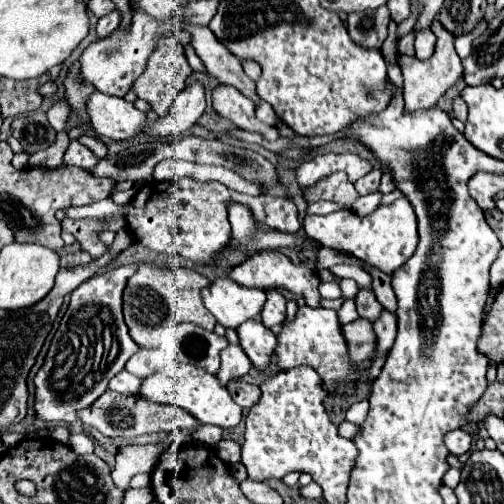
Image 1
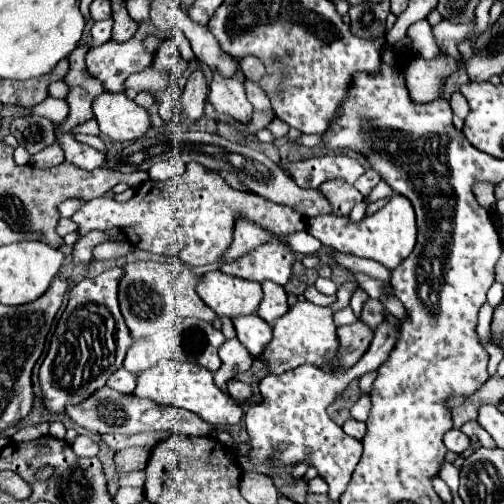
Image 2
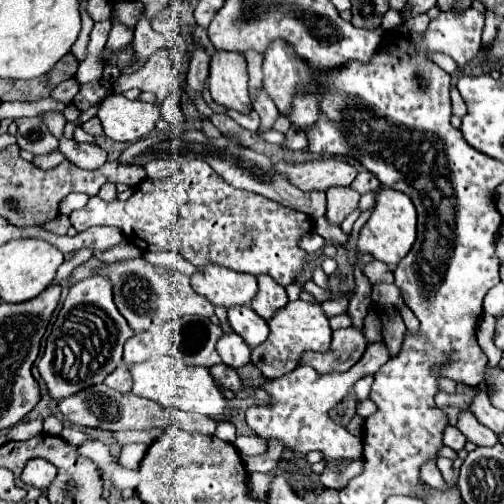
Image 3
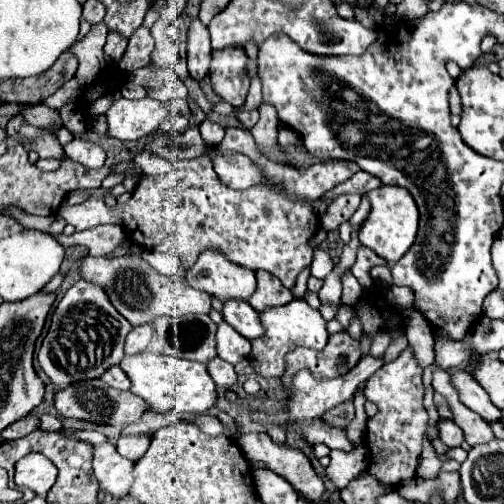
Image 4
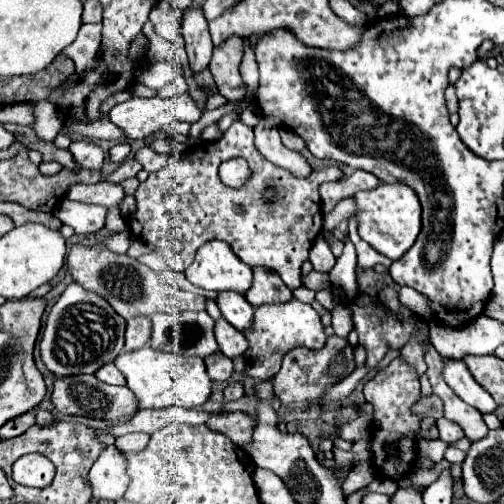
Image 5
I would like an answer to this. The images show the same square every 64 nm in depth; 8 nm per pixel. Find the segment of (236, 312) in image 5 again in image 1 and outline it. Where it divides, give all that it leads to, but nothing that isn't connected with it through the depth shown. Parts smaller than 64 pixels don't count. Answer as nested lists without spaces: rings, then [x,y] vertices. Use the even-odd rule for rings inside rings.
[[[248,320],[248,324],[242,324],[238,328],[238,336],[240,336],[240,346],[246,352],[246,356],[250,358],[252,366],[258,372],[264,372],[270,364],[276,344],[278,344],[274,332],[264,328],[262,322]]]

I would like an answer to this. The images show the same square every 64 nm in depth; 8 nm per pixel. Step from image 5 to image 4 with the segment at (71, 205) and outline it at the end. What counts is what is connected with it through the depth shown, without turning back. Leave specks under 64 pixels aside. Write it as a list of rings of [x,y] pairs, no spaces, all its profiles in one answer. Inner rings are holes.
[[[238,128],[226,130],[218,150],[242,152],[250,156],[262,166],[270,186],[278,186],[280,190],[272,190],[270,186],[232,190],[220,182],[212,160],[208,156],[200,156],[194,160],[178,160],[174,170],[166,176],[142,178],[126,204],[116,204],[111,208],[98,198],[88,198],[80,206],[62,206],[58,214],[64,216],[78,232],[98,225],[118,224],[136,246],[144,250],[176,252],[186,266],[192,266],[204,250],[216,248],[230,262],[254,272],[266,270],[286,288],[292,288],[296,276],[312,262],[312,248],[308,246],[308,240],[318,230],[320,220],[310,206],[290,200],[290,196],[316,200],[334,186],[352,178],[354,170],[344,160],[326,160],[308,168],[276,164],[258,152],[250,132]]]

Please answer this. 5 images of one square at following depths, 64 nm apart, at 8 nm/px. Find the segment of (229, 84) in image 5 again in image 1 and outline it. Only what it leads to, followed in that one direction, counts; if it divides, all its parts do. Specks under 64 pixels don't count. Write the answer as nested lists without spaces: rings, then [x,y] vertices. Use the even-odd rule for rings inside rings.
[[[220,84],[214,94],[214,110],[224,116],[226,120],[230,120],[234,126],[248,130],[248,132],[258,132],[262,134],[266,140],[276,140],[276,128],[262,124],[256,114],[254,114],[254,102],[250,98],[246,98],[242,92],[238,92],[234,86],[228,84]]]

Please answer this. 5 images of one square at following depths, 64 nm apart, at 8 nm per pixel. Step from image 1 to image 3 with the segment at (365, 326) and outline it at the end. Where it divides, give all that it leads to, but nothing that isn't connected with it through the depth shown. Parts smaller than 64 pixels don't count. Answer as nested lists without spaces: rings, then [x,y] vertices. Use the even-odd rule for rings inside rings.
[[[350,326],[334,332],[332,348],[328,354],[318,354],[318,352],[306,352],[302,356],[302,364],[310,364],[316,368],[316,372],[344,372],[350,370],[364,354],[368,346],[368,338],[364,336],[362,330]]]

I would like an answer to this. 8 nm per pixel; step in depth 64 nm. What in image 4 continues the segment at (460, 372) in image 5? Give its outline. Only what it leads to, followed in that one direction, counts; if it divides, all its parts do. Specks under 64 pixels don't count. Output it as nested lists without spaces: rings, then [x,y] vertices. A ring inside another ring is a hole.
[[[460,368],[452,370],[450,376],[452,376],[452,384],[456,384],[460,402],[464,406],[468,406],[476,414],[480,414],[488,424],[502,420],[502,412],[490,402],[486,390],[472,376],[468,376],[466,372],[460,372]]]

